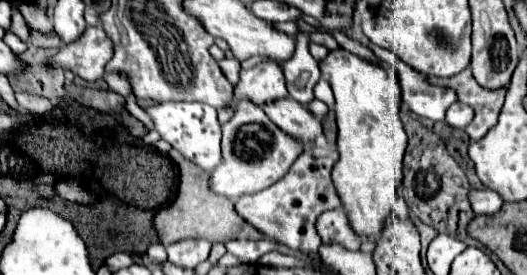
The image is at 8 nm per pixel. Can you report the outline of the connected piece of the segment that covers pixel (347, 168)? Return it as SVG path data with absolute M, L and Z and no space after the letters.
M344 49L330 51L318 67L336 97L340 157L334 163L332 181L352 231L376 243L392 215L392 197L402 185L402 157L408 143L400 123L398 75L394 69L386 71Z

